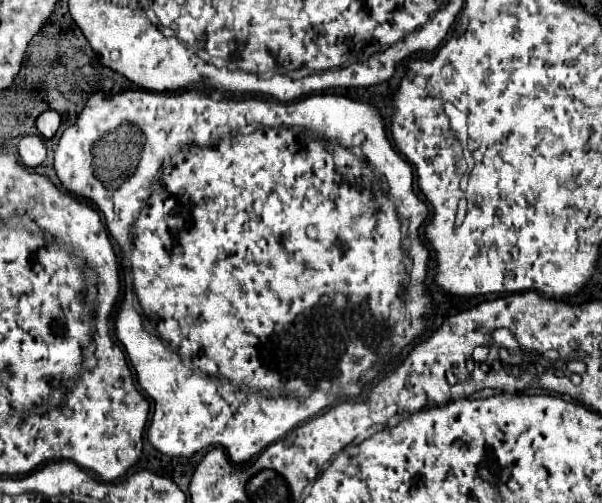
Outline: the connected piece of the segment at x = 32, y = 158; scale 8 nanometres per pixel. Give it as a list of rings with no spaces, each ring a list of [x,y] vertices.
[[[26,135],[20,143],[18,143],[18,155],[20,155],[20,163],[26,167],[38,167],[44,159],[46,159],[46,147],[44,141],[36,135]]]

